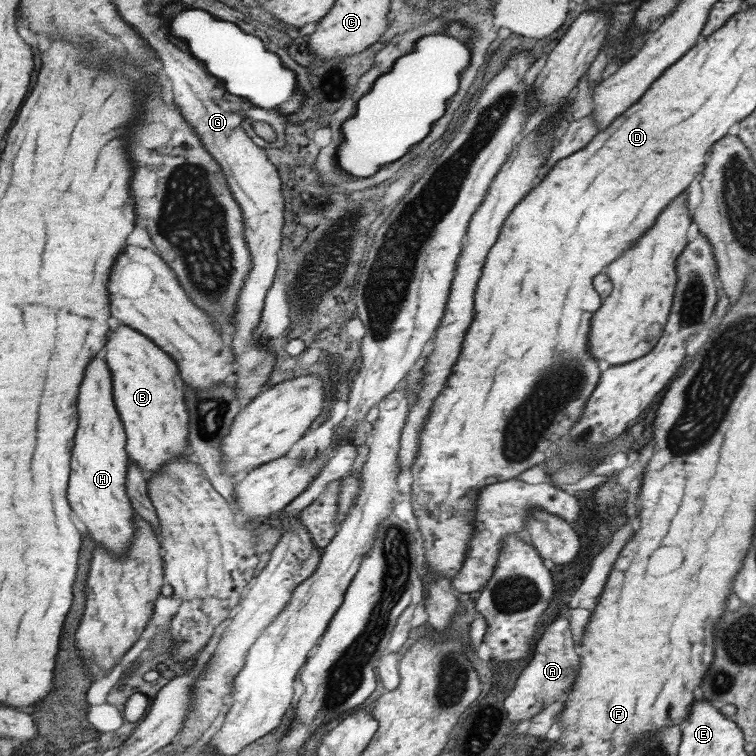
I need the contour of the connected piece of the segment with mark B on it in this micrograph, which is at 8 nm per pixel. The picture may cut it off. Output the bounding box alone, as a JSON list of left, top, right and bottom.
[104,321,194,478]

